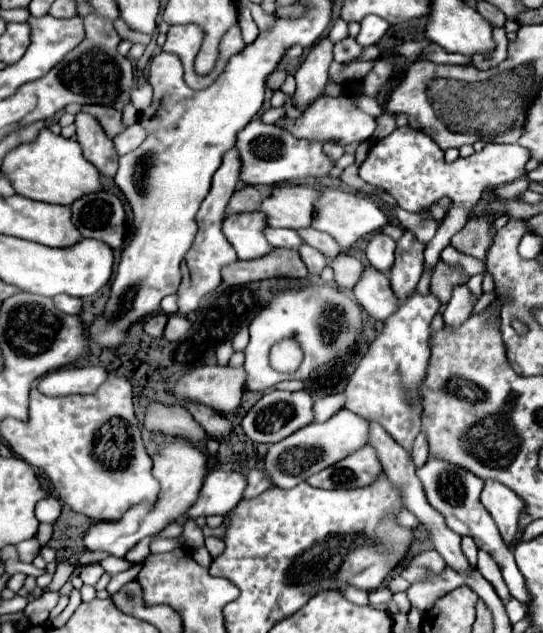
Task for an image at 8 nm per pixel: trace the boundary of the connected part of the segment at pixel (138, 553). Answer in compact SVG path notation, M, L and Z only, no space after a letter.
M148 538L148 540L140 540L140 544L136 544L136 548L132 550L132 552L128 552L128 556L124 556L128 562L132 562L132 564L138 564L138 562L142 562L148 554L150 554L150 540L152 538Z

